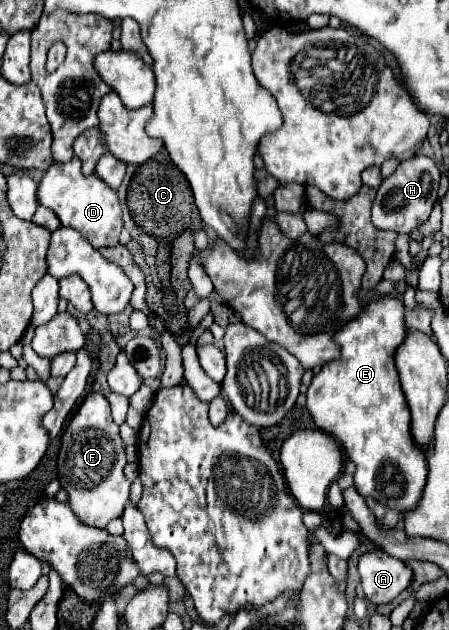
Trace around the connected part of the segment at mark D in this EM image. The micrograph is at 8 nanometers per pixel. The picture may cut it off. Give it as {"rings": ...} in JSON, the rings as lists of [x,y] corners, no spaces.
{"rings":[[[73,158],[63,164],[53,164],[43,180],[39,182],[37,190],[39,204],[51,208],[63,226],[69,226],[83,234],[83,238],[91,246],[117,246],[119,232],[123,228],[121,222],[121,206],[117,200],[117,192],[109,188],[97,174],[81,174],[81,160]]]}

